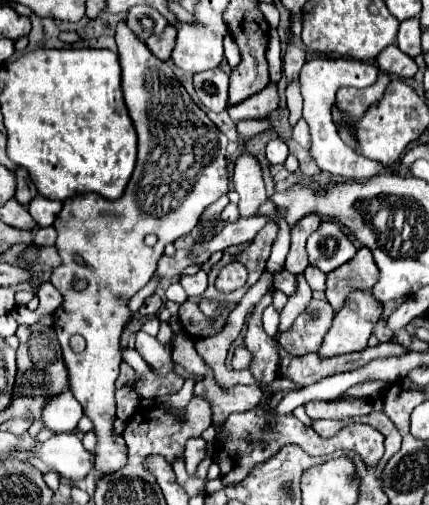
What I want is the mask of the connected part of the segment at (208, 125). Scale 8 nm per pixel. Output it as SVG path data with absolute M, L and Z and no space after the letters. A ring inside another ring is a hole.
M126 22L118 24L116 42L124 100L138 134L138 162L126 192L118 200L106 200L94 192L64 200L64 208L54 222L62 264L50 276L50 282L66 294L66 302L54 314L54 328L70 370L70 390L94 422L98 438L94 468L102 478L126 466L126 442L114 432L112 424L116 418L114 382L122 362L120 334L130 320L128 300L148 284L164 246L192 232L206 206L228 194L226 136L192 102L172 68L156 60L146 44L130 34ZM170 202L182 204L176 208ZM146 234L158 236L154 248L144 244ZM76 254L84 258L82 266L74 262ZM76 280L86 280L88 286L74 290ZM74 334L86 338L86 350L80 354L70 348Z

